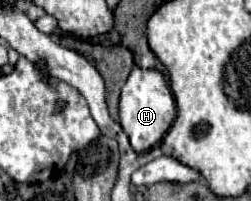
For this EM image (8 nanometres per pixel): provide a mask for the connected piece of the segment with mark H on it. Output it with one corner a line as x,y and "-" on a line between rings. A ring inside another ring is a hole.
135,66
121,90
121,102
119,102
121,126
123,126
125,134
129,136
133,150
145,152
145,150
151,150
153,146
157,146
163,140
169,126
173,124
175,114
177,114
175,100
173,100
173,94
171,94
163,74
157,70
143,70
143,68

